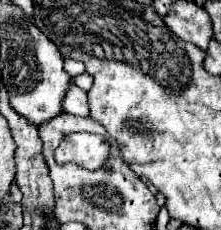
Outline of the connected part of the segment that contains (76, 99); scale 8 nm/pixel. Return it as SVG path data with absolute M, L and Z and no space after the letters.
M71 84L71 90L67 92L67 96L63 100L63 108L65 108L67 114L75 114L75 116L85 116L87 118L89 116L87 94L81 88Z

